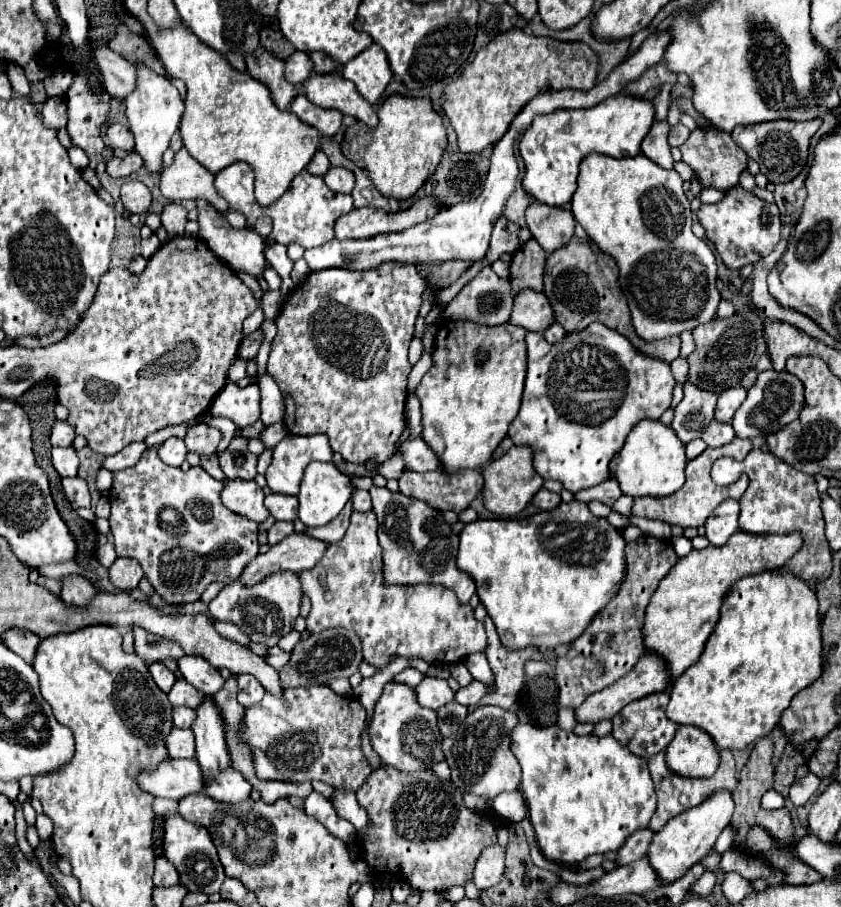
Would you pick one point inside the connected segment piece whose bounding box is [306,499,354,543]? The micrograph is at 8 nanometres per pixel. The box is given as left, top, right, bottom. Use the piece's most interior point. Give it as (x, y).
(334, 531)

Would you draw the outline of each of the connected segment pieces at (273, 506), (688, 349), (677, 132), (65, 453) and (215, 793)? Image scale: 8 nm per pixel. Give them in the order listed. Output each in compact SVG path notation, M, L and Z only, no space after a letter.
M272 493L266 497L264 505L268 507L270 515L276 519L276 521L294 521L298 515L298 497L292 497L292 495L278 495L278 493Z
M684 331L681 335L681 351L680 355L687 358L695 349L694 338L692 332Z
M676 125L670 129L670 137L668 137L668 143L672 147L680 147L682 143L686 143L686 139L690 137L690 129L684 127L684 125Z
M54 447L52 449L52 465L60 473L60 477L76 477L78 457L72 447Z
M226 769L220 775L216 775L216 779L212 779L204 793L216 799L218 803L240 803L250 797L252 787L238 771Z

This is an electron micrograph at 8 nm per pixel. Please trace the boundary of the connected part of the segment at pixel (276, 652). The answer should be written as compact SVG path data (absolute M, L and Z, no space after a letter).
M270 647L264 659L266 659L266 663L268 663L268 665L272 665L274 669L282 669L282 667L284 667L284 663L290 659L290 653L282 651L280 647Z

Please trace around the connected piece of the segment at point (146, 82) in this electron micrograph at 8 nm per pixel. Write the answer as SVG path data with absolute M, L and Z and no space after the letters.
M134 63L134 67L136 67L136 85L132 93L124 97L126 117L130 123L130 131L136 139L136 153L140 153L148 171L160 171L162 153L168 149L172 135L178 131L180 115L184 111L184 101L180 99L178 91L172 87L168 77L154 73L144 63Z

